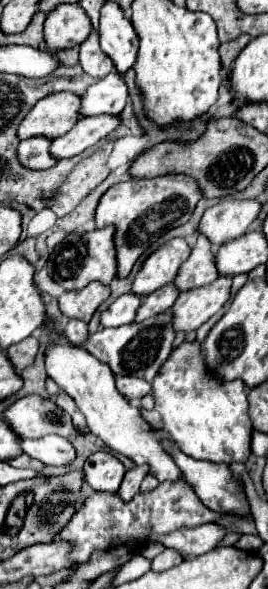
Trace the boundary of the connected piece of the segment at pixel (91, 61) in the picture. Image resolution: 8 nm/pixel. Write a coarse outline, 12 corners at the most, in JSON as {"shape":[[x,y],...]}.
{"shape":[[97,32],[79,46],[79,64],[89,76],[115,70],[99,48]]}

